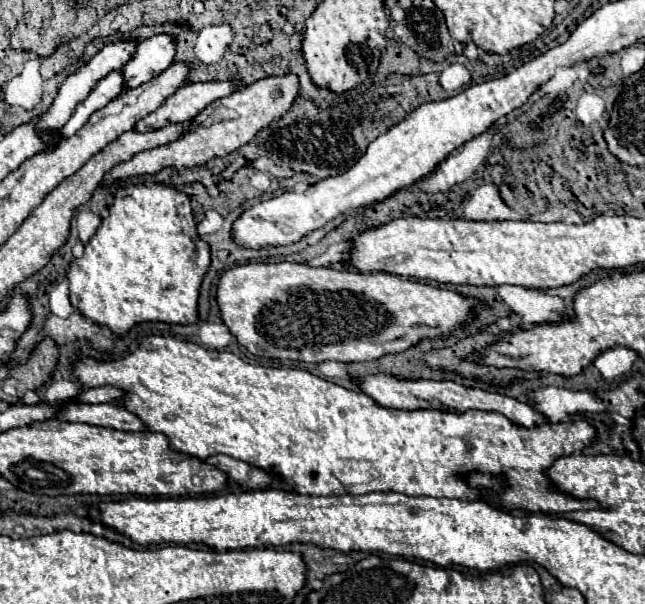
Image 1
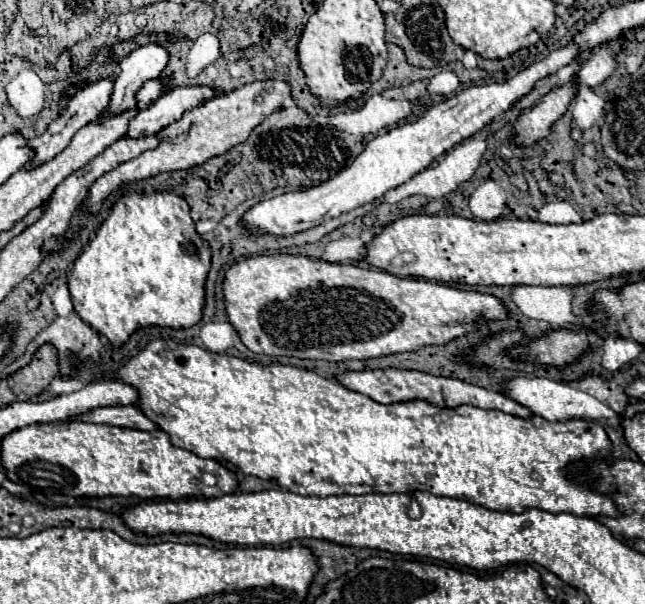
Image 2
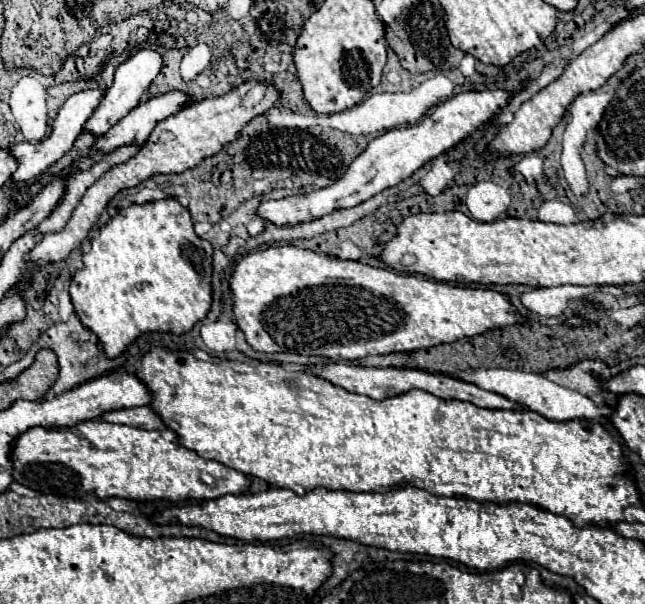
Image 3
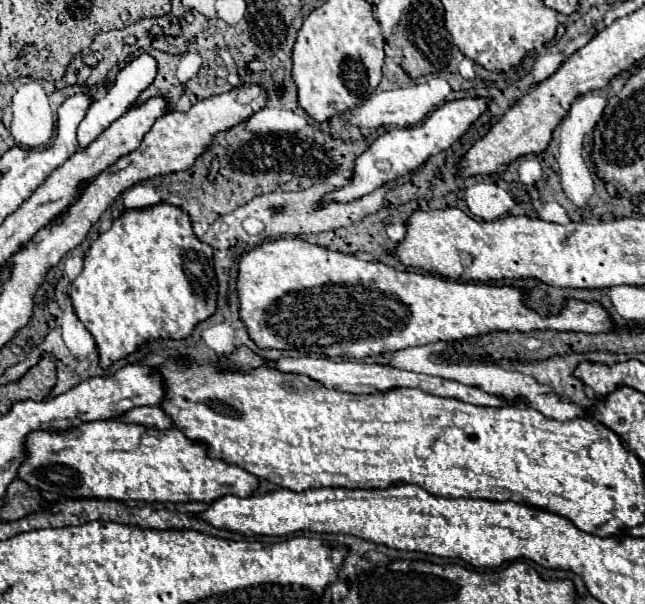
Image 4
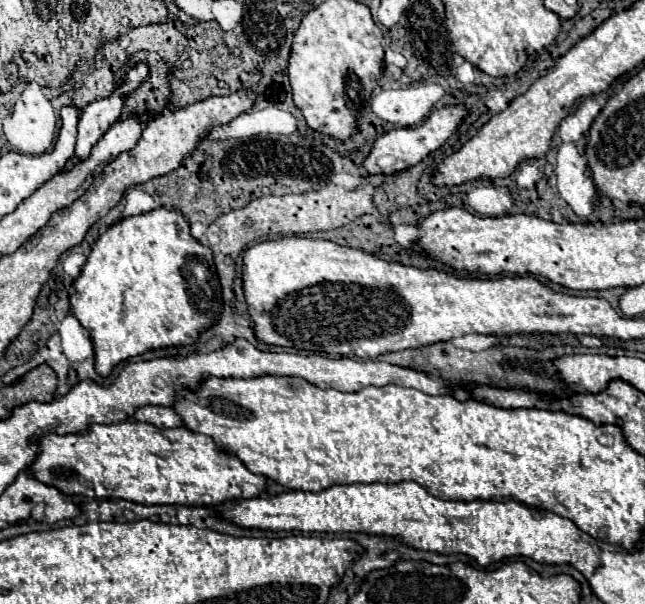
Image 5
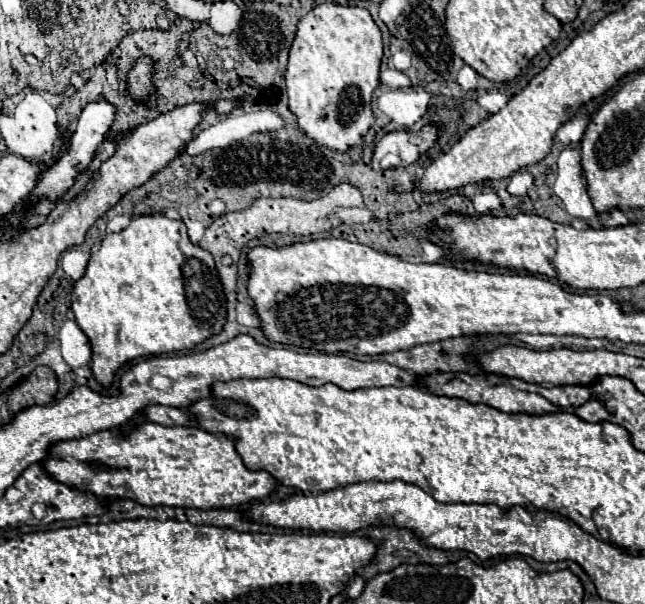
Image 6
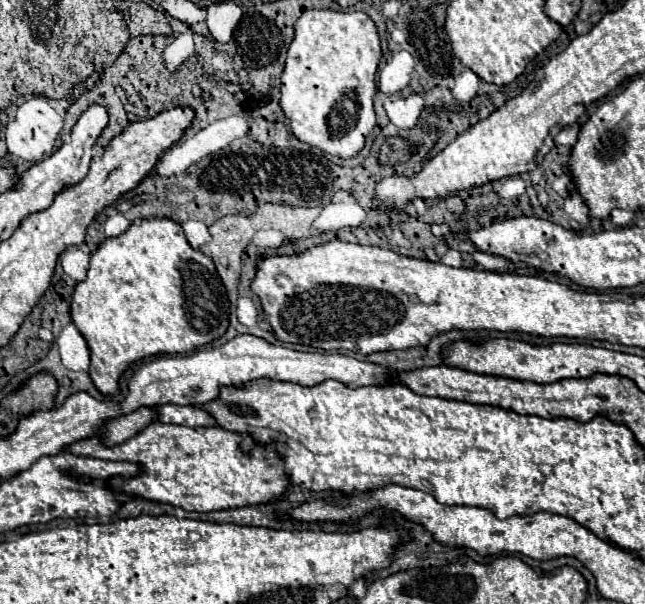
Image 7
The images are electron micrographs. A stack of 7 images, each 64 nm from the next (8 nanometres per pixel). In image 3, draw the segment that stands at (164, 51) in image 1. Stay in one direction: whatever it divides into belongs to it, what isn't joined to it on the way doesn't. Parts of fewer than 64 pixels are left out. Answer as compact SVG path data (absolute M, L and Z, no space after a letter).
M142 48L134 56L130 56L126 62L122 62L118 66L118 72L114 74L114 84L106 90L104 100L100 102L100 106L96 108L96 112L92 114L92 118L84 124L84 130L90 130L94 134L108 132L118 120L122 120L130 110L134 110L140 104L144 92L148 90L148 86L152 84L152 80L158 76L162 64L164 64L162 56L156 50L152 50L152 48Z

